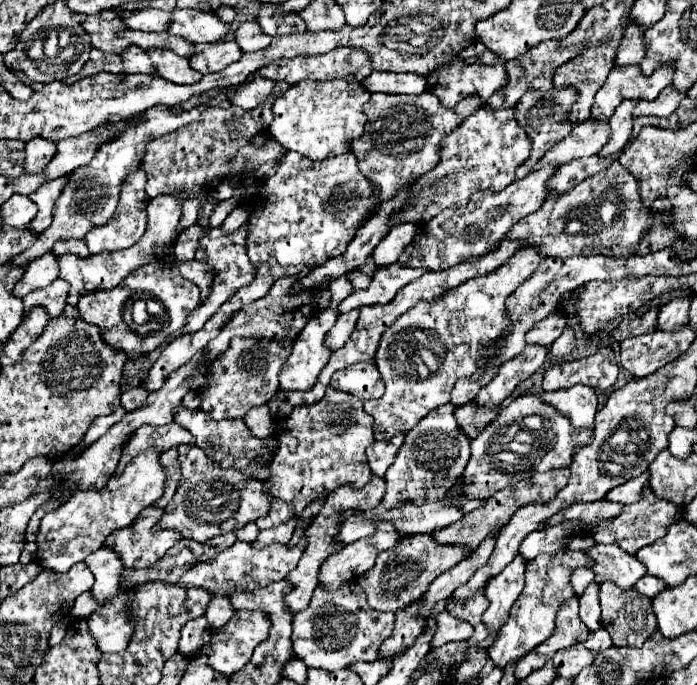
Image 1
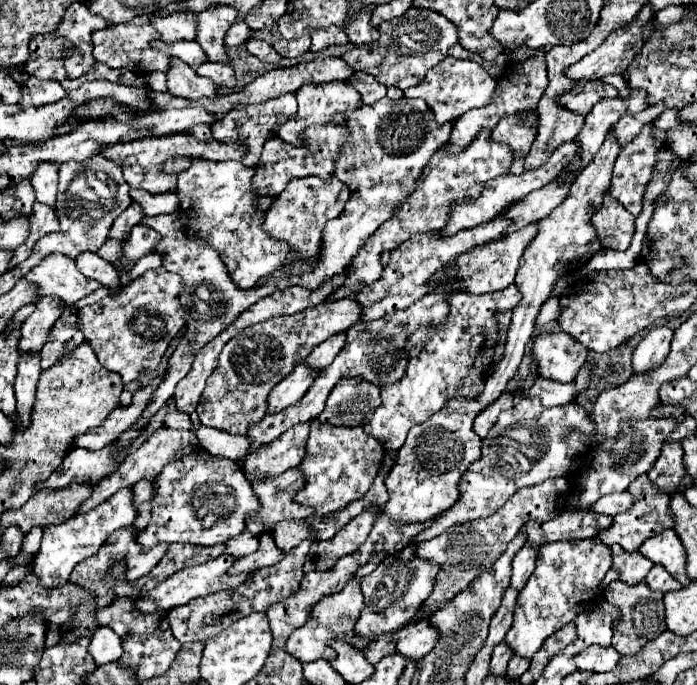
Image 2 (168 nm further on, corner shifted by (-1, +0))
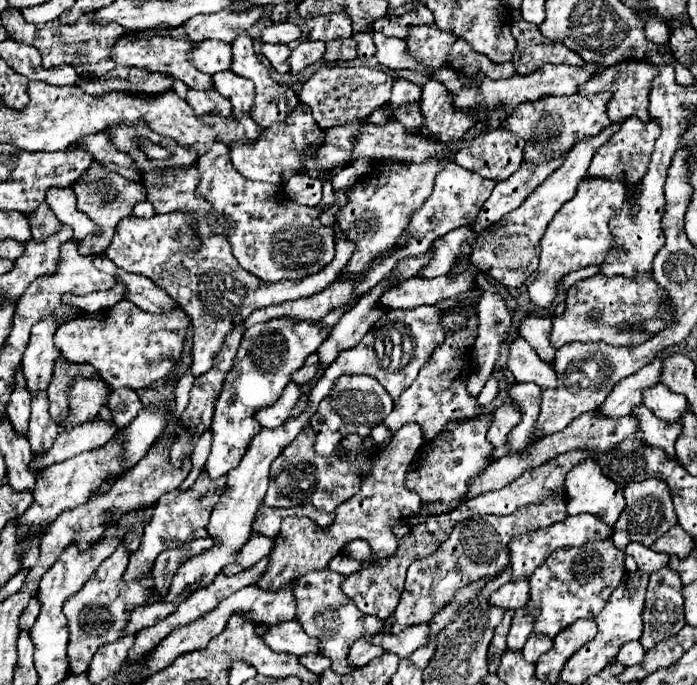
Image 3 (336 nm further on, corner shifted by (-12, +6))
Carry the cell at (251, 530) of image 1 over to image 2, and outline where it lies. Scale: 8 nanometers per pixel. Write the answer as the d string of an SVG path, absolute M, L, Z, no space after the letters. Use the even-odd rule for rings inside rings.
M243 531L241 535L227 541L227 551L225 553L237 555L237 559L239 559L239 557L245 557L245 555L257 551L257 547L259 547L259 541L255 539L255 535L251 535L249 531Z

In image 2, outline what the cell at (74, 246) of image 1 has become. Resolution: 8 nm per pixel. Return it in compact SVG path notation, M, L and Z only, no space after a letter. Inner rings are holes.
M85 251L81 255L75 257L75 265L77 269L85 275L85 277L91 277L91 279L97 279L101 285L107 285L113 289L113 293L119 291L119 275L117 275L117 269L101 259L97 253L91 253L91 251Z

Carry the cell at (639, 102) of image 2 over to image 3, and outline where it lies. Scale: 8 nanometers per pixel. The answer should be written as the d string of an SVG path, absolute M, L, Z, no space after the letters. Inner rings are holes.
M610 125L610 129L600 133L600 137L592 137L592 141L580 141L580 145L576 145L576 149L572 149L568 157L564 157L560 169L556 169L556 173L552 173L552 177L548 177L548 181L544 181L540 189L534 189L534 193L528 197L528 201L524 201L524 205L520 205L520 209L508 213L508 217L504 217L498 227L488 229L478 239L478 245L472 251L472 263L478 271L490 275L504 287L522 287L536 273L540 263L540 239L548 223L558 213L558 209L576 193L576 185L584 179L584 173L588 171L592 151L596 151L604 143L604 139L608 141L608 137L612 137L610 133L614 133L618 127L620 125Z

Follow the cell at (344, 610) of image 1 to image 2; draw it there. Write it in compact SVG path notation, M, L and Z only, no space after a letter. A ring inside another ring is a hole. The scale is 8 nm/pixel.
M351 577L351 579L347 581L347 585L343 587L343 591L325 595L323 599L319 599L319 601L313 605L313 609L311 609L311 613L309 613L305 625L299 627L299 629L295 629L295 631L289 635L285 649L287 649L291 655L295 655L301 663L309 663L309 661L317 661L317 659L325 659L325 661L337 659L337 653L329 647L331 641L345 641L345 643L349 643L353 649L365 651L371 641L369 641L367 637L357 635L357 633L353 631L353 627L355 627L355 623L357 623L357 619L359 619L361 609L363 609L363 593L361 593L361 587L359 587L357 577Z

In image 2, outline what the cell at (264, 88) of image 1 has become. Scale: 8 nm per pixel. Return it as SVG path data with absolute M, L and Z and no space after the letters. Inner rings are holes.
M285 93L281 97L275 99L267 99L263 103L255 103L255 105L245 105L243 107L245 113L237 113L237 111L229 111L225 113L219 121L215 121L211 125L213 131L213 139L223 141L223 143L243 143L247 145L249 153L243 159L243 165L247 167L257 167L259 163L259 155L261 155L261 147L267 139L277 135L277 125L281 125L285 119L289 119L289 115L295 115L297 111L297 101L293 93Z

